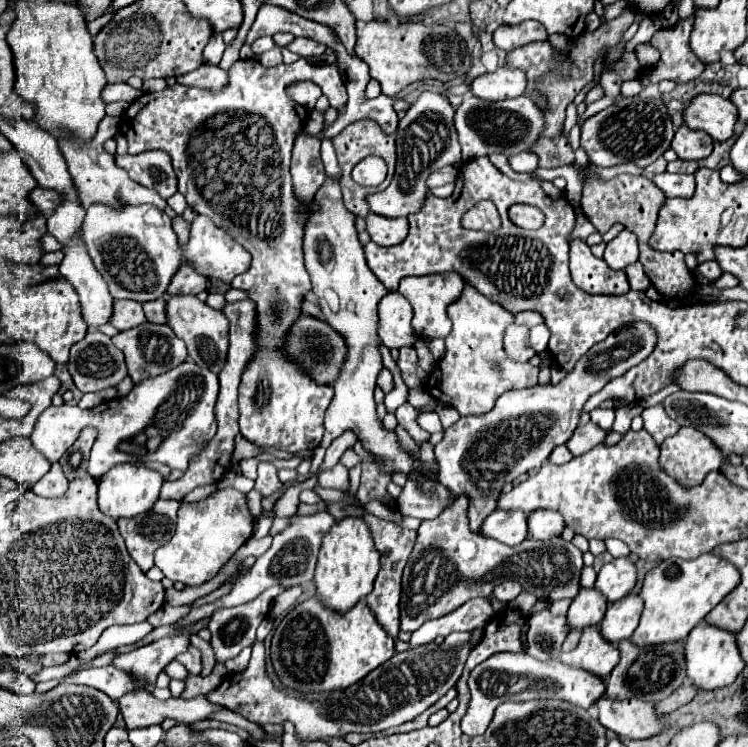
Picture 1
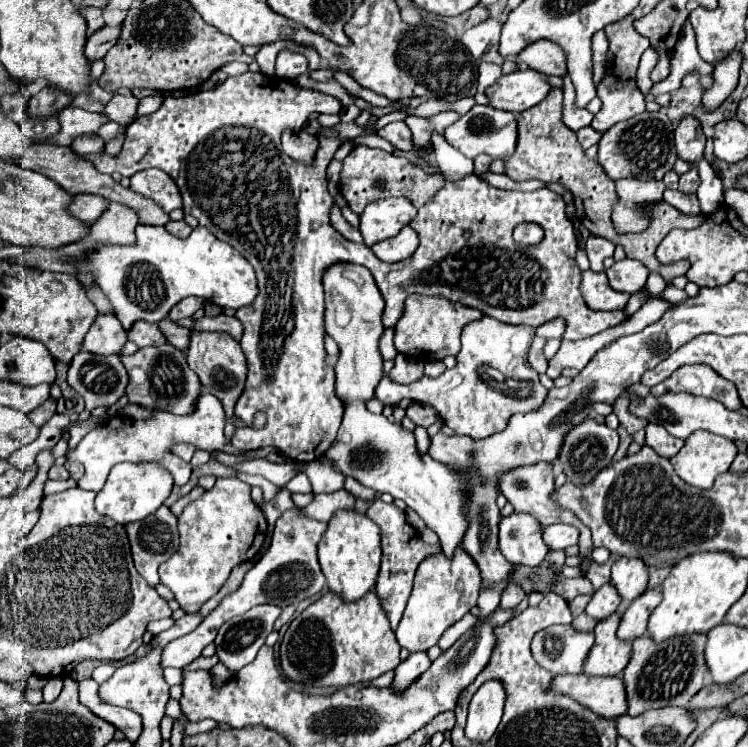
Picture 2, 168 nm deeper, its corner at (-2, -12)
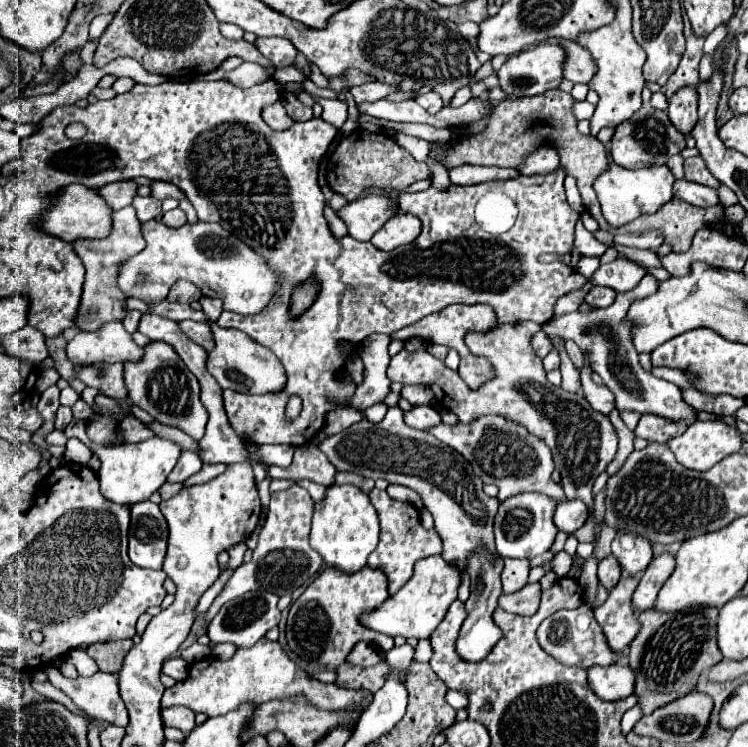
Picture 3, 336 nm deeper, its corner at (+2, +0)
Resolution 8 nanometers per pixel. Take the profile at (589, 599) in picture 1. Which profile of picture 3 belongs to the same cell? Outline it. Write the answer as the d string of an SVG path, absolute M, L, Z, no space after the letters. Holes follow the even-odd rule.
M612 554L600 560L600 564L598 564L598 580L600 580L600 584L606 586L606 590L612 590L618 584L620 576L622 576L620 562Z

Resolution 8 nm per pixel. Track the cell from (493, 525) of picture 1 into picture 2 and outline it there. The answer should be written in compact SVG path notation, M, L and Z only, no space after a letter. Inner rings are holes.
M510 514L500 520L498 530L498 546L500 552L512 564L540 564L546 554L548 546L542 542L542 526L536 518L528 514Z

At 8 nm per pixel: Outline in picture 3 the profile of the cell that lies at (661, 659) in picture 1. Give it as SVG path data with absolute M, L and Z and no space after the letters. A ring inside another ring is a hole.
M692 606L680 612L658 612L656 608L648 608L638 614L642 622L640 632L630 644L630 668L636 674L636 690L638 704L642 706L644 714L652 714L656 708L662 708L696 688L700 674L706 668L712 668L722 660L722 652L716 644L716 622L718 622L718 608L714 606Z

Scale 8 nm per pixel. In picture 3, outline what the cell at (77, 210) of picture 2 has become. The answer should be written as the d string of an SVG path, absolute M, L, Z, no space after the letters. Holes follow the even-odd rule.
M128 180L120 184L108 184L108 188L100 188L98 192L104 196L104 200L108 200L108 204L112 204L114 210L120 210L132 204L132 198L138 192L138 184Z

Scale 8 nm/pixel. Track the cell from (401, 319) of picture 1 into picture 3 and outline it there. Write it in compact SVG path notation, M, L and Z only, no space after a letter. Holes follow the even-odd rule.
M372 334L364 344L360 344L358 354L364 360L366 374L364 384L356 388L356 394L348 400L348 406L366 410L368 406L380 402L390 392L390 380L386 376L386 368L390 362L388 344L390 344L388 334Z

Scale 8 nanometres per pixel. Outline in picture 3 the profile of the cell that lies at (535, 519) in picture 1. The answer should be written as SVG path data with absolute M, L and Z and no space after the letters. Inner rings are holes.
M564 500L556 506L554 512L554 524L558 530L564 532L576 532L588 518L588 506L580 500Z

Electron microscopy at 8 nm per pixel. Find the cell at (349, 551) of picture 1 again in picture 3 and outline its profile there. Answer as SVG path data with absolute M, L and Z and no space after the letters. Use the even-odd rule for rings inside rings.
M332 484L326 490L324 500L314 504L310 546L324 558L326 564L344 572L358 572L366 566L370 552L378 544L378 514L370 502L370 496L352 484Z

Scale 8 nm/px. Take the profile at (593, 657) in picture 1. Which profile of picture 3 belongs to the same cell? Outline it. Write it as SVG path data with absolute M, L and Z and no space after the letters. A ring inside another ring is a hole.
M622 576L620 582L610 590L608 600L594 610L596 622L604 630L608 644L614 652L628 646L640 630L640 622L634 614L632 594L638 586L640 576Z

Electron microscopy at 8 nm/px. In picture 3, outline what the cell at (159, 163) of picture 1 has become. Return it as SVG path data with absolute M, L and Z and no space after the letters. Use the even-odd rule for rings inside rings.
M152 182L152 196L158 198L158 200L166 200L166 198L176 198L176 200L182 200L186 198L184 192L174 186L174 184L168 184L168 182Z

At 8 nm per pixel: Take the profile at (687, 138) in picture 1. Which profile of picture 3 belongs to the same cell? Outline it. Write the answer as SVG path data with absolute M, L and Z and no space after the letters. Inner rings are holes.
M684 86L668 100L670 122L682 132L690 134L692 126L698 120L698 92L696 86Z

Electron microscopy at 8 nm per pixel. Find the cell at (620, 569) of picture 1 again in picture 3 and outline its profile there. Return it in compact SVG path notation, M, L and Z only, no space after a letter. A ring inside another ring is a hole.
M620 534L612 542L612 554L620 560L624 574L636 576L638 572L644 572L646 566L652 560L652 544L644 536L630 536Z

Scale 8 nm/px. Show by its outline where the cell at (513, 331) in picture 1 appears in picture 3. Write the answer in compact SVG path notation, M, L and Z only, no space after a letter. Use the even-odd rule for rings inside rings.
M542 330L538 334L534 334L532 346L534 346L534 352L536 352L538 358L544 358L552 350L552 342L550 342L550 338Z

